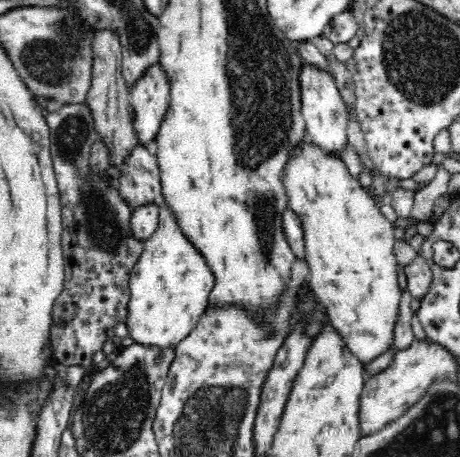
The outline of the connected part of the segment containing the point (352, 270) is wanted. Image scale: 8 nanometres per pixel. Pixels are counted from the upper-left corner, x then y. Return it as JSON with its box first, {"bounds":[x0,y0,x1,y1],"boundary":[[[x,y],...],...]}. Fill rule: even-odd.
{"bounds":[284,142,402,363],"boundary":[[[312,142],[303,144],[298,150],[293,152],[293,159],[288,161],[286,165],[286,173],[284,173],[284,184],[286,184],[286,192],[288,192],[288,207],[296,212],[304,224],[304,241],[305,257],[304,260],[310,264],[310,279],[309,287],[312,291],[313,297],[323,306],[326,312],[326,319],[334,326],[334,329],[342,336],[347,348],[363,363],[370,363],[375,360],[377,356],[384,355],[384,353],[394,352],[394,329],[398,323],[398,315],[400,315],[400,297],[402,296],[402,289],[398,283],[398,261],[394,254],[394,226],[390,221],[380,212],[378,200],[372,198],[361,186],[358,179],[354,179],[352,174],[348,171],[342,159],[332,158],[332,156],[322,152],[316,148]]]}

